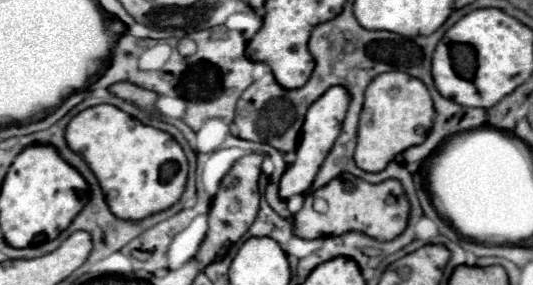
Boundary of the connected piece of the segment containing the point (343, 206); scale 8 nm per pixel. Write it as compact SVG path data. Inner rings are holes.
M341 174L333 178L327 186L305 196L303 208L293 216L293 228L295 234L305 240L323 236L341 236L345 232L363 232L377 240L393 240L405 230L407 220L409 220L409 202L399 180L389 178L379 184L369 184L353 174ZM315 198L323 198L329 204L327 212L319 214L313 210Z

